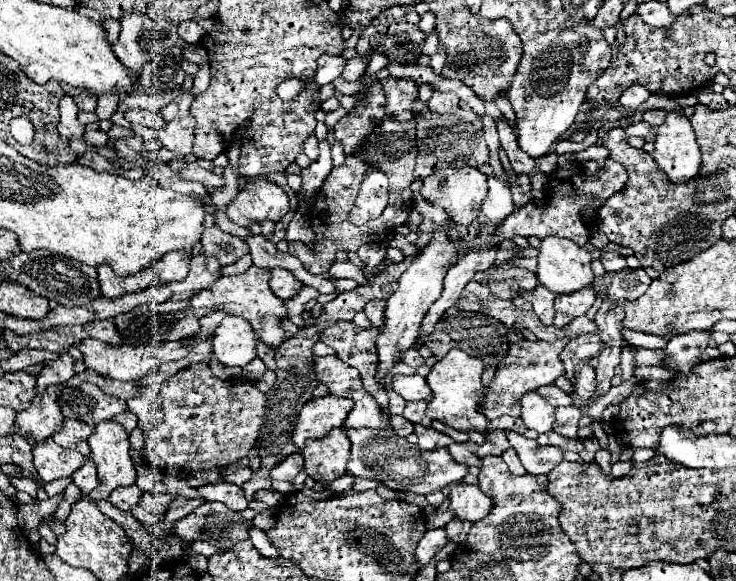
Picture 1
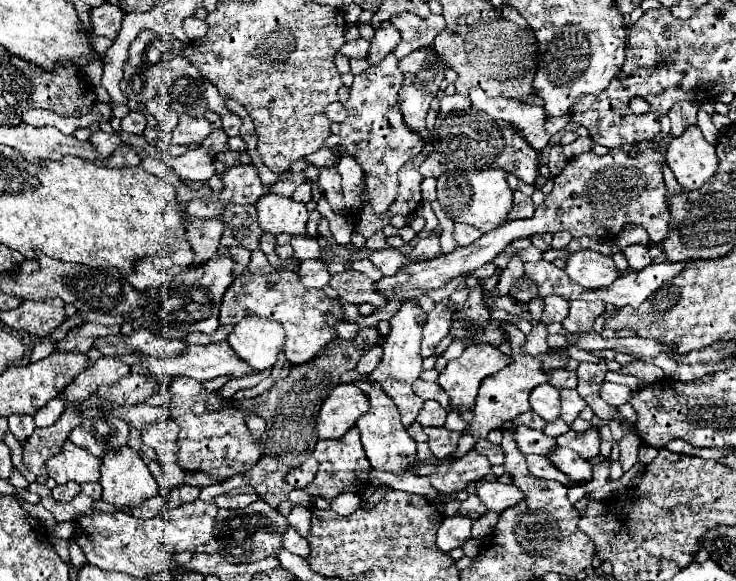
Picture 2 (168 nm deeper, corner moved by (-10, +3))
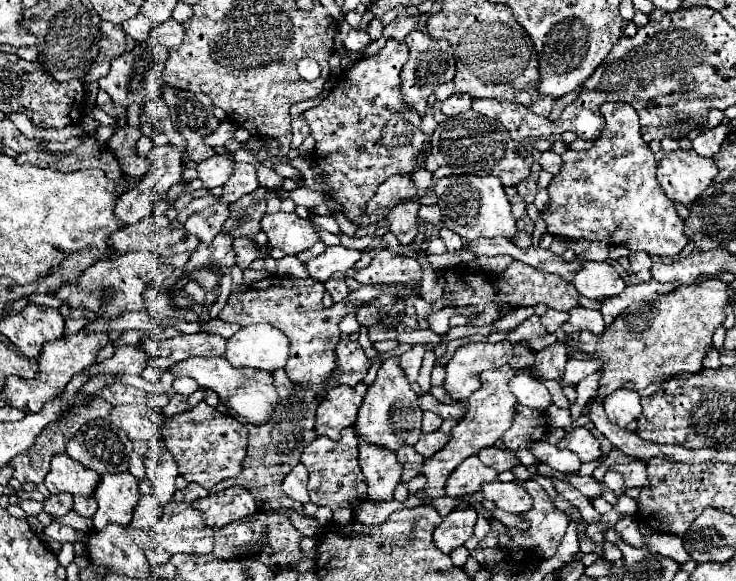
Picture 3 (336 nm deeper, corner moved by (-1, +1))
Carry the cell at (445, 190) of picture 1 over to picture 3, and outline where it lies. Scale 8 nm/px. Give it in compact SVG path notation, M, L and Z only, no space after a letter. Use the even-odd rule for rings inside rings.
M449 175L437 179L435 185L437 193L437 205L441 209L441 219L447 229L461 235L465 241L473 241L477 237L515 237L517 227L515 219L511 215L511 205L507 201L505 189L499 181L499 177L487 175Z

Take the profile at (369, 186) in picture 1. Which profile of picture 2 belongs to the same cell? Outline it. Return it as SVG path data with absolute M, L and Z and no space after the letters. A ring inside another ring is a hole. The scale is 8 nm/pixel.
M390 53L376 67L370 67L354 77L350 87L350 97L344 101L346 119L340 123L340 145L344 155L356 159L356 163L366 173L366 193L368 203L374 213L380 215L388 211L398 191L398 169L418 155L424 147L424 137L406 127L406 121L398 109L398 91L402 83L402 71L398 69L398 59Z

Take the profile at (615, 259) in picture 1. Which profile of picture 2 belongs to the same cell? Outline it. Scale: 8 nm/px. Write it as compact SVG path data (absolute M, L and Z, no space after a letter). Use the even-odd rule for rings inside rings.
M630 245L630 247L626 247L622 253L624 253L624 257L628 259L630 269L634 269L634 271L640 271L640 269L644 269L646 265L652 263L652 257L650 257L650 253L648 253L648 247L644 247L644 245Z

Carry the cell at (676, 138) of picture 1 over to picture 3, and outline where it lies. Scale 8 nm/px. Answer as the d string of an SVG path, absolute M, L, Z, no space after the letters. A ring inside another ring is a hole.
M693 149L667 153L657 167L657 181L671 201L691 205L717 175L717 165Z

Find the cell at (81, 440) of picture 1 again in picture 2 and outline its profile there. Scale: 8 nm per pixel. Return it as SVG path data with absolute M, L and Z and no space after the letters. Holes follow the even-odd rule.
M88 409L82 413L82 423L72 431L70 441L92 455L100 457L118 451L128 441L128 423L118 417L106 415L98 409Z

